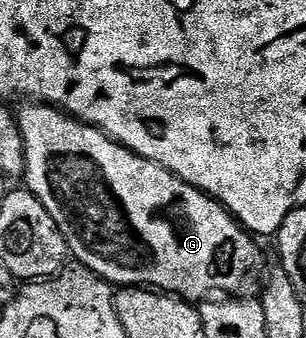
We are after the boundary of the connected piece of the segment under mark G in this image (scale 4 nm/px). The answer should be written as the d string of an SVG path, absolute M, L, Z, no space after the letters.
M32 101L18 111L18 120L21 127L21 134L24 137L25 167L27 190L42 201L46 213L54 217L54 221L60 227L62 237L68 242L68 250L71 258L79 266L86 267L102 279L107 279L113 285L139 285L142 288L155 289L158 292L165 292L171 296L179 297L187 301L204 301L209 298L211 291L219 287L225 287L225 292L232 293L236 286L251 273L259 261L260 255L256 252L257 240L247 230L241 228L235 215L230 214L225 207L210 196L199 191L197 187L191 187L186 181L182 181L174 173L170 173L162 165L134 153L128 147L111 139L106 132L98 127L91 127L88 123L81 123L79 119L72 118L61 108L53 107L39 101Z

